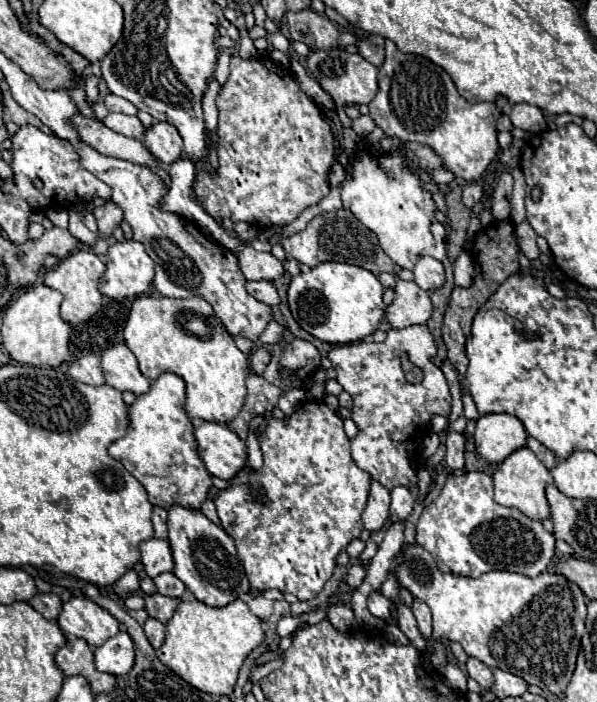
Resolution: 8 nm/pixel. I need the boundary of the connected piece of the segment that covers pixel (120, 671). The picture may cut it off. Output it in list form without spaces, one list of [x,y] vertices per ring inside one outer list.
[[[126,631],[110,637],[104,645],[94,649],[94,663],[98,671],[110,675],[126,675],[134,667],[134,643]]]

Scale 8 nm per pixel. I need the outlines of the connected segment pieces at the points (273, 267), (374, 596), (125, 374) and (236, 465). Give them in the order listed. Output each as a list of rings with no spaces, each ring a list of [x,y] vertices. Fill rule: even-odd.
[[[244,245],[240,251],[234,253],[238,267],[242,269],[246,279],[252,281],[276,281],[284,275],[282,263],[270,255],[270,253],[260,253],[252,245]]]
[[[372,591],[368,595],[368,609],[376,617],[382,617],[382,619],[390,617],[390,601],[380,591]]]
[[[116,343],[102,353],[102,371],[106,383],[118,391],[142,395],[150,389],[150,381],[140,373],[134,353],[124,343]]]
[[[202,421],[194,427],[194,439],[206,471],[214,477],[228,481],[246,463],[246,445],[220,423]]]

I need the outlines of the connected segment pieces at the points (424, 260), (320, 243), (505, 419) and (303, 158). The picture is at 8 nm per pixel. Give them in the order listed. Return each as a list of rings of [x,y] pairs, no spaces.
[[[420,257],[412,271],[414,271],[414,283],[424,291],[440,289],[444,283],[442,263],[434,257]]]
[[[340,209],[332,213],[322,213],[314,217],[304,231],[298,231],[290,237],[280,239],[280,245],[284,247],[288,257],[294,257],[298,263],[314,267],[324,261],[340,261],[340,263],[352,263],[358,267],[368,269],[374,275],[380,275],[384,271],[392,273],[394,263],[384,255],[384,251],[378,245],[378,239],[372,231],[368,231],[350,211]]]
[[[506,413],[484,415],[476,421],[476,451],[490,465],[500,465],[508,455],[526,447],[526,437],[524,425]]]
[[[232,55],[230,59],[230,77],[224,85],[224,89],[220,91],[218,99],[216,99],[216,105],[218,105],[218,115],[220,115],[220,121],[218,121],[218,159],[220,159],[220,167],[218,167],[218,173],[216,175],[210,175],[208,171],[202,171],[196,181],[194,181],[194,193],[198,197],[198,201],[206,207],[206,211],[216,219],[220,221],[222,217],[228,217],[232,221],[246,221],[250,225],[256,225],[256,227],[276,227],[276,225],[286,225],[286,223],[292,223],[306,207],[318,203],[322,197],[328,195],[330,191],[330,185],[328,185],[328,173],[330,173],[330,167],[334,163],[334,135],[332,135],[332,129],[330,125],[324,121],[320,109],[314,105],[312,99],[308,99],[308,95],[300,89],[300,85],[294,81],[290,69],[284,69],[280,65],[276,65],[272,59],[268,57],[260,57],[260,59],[250,59],[250,61],[244,61],[240,59],[238,55]]]

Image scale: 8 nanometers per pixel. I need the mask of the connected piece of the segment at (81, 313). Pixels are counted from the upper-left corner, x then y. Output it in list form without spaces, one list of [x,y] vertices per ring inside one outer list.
[[[78,249],[74,253],[70,253],[68,257],[60,259],[56,267],[48,269],[44,275],[44,283],[56,291],[60,291],[64,295],[64,301],[60,305],[60,315],[66,323],[70,325],[78,325],[86,319],[90,319],[102,305],[102,295],[98,291],[98,279],[102,277],[106,265],[102,263],[102,259],[90,251]]]

